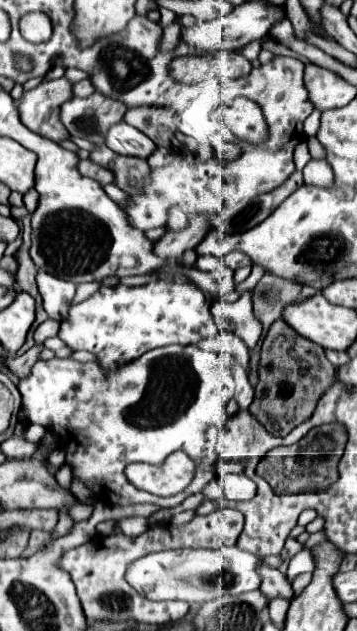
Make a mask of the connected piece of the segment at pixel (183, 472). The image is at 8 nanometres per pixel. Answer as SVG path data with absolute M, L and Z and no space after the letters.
M171 453L163 465L149 465L149 463L131 463L125 471L127 479L143 491L149 491L153 495L169 497L175 493L181 493L187 483L195 477L195 467L175 467L175 453Z

